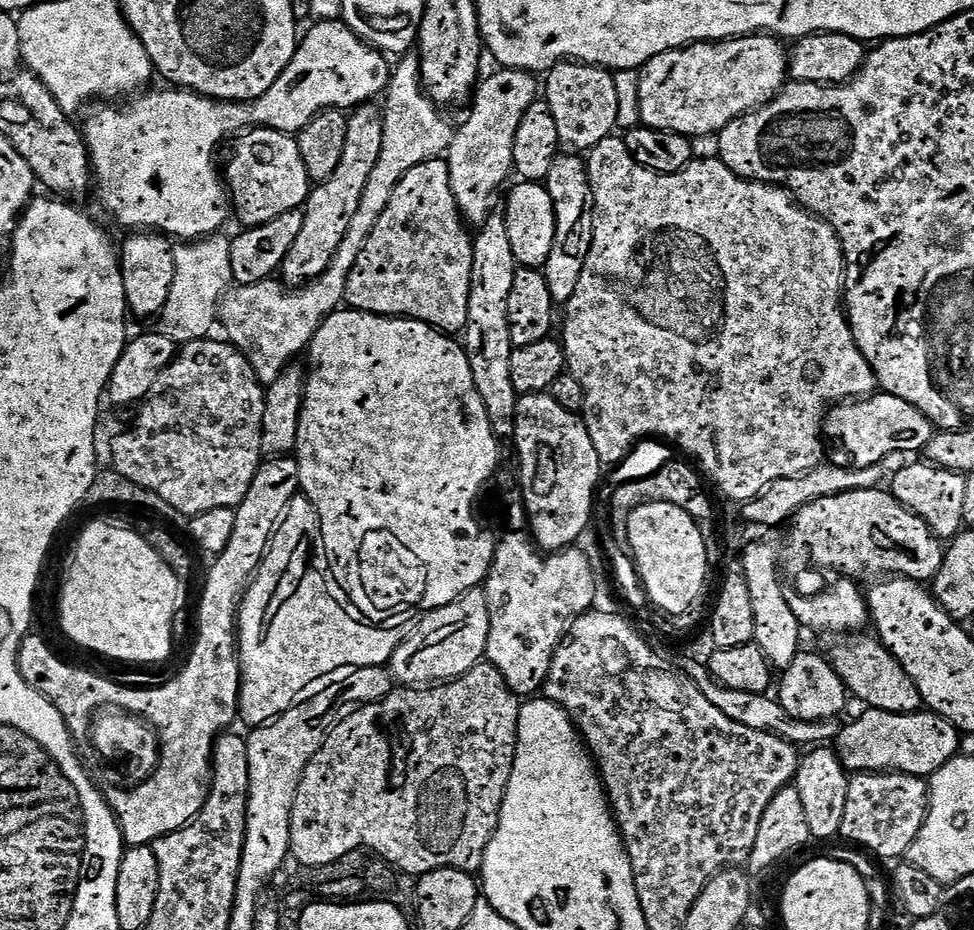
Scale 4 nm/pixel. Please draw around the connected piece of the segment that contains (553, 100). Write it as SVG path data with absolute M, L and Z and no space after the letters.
M561 62L552 67L547 73L548 85L543 85L542 92L546 95L546 102L550 106L550 114L554 114L554 123L558 126L558 138L565 149L575 150L577 153L587 153L602 138L613 135L617 131L618 122L618 86L615 75L607 68L600 68L597 64L581 64L579 62Z

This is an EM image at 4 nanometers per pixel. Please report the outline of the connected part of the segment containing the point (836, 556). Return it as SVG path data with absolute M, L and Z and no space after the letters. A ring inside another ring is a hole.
M855 489L846 493L816 499L799 509L793 516L790 533L785 537L781 551L783 573L790 576L807 575L813 568L834 570L845 579L860 584L873 584L887 578L905 578L927 583L935 579L944 561L945 545L939 536L932 534L929 524L902 506L887 489ZM792 544L808 544L808 564L796 564L792 560Z

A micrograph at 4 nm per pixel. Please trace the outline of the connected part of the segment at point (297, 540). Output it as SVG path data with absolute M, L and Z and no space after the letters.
M297 494L292 499L292 504L288 511L285 512L283 520L280 521L279 528L276 529L276 535L272 538L272 543L268 546L268 553L264 555L264 560L260 564L260 568L253 576L251 584L249 584L244 601L240 603L240 614L238 617L238 647L240 649L240 711L238 713L241 721L248 723L249 729L260 728L264 724L268 724L271 720L277 720L282 714L286 714L286 710L290 710L294 705L299 704L303 699L303 692L306 690L314 690L320 681L324 680L326 674L337 675L343 673L350 668L365 668L366 666L385 667L391 661L394 650L398 650L398 646L410 634L409 625L396 623L374 623L366 620L359 614L353 616L340 604L342 600L341 593L334 587L334 577L332 569L328 566L328 555L326 554L326 546L322 542L322 522L318 518L318 514L314 510L314 506L304 497L303 494Z

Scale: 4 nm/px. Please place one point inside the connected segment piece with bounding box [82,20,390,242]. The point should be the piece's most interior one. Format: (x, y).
(155, 158)

